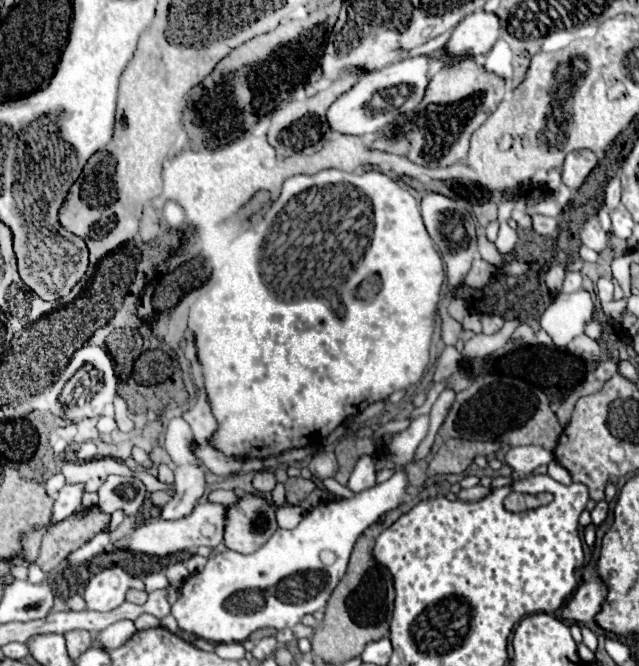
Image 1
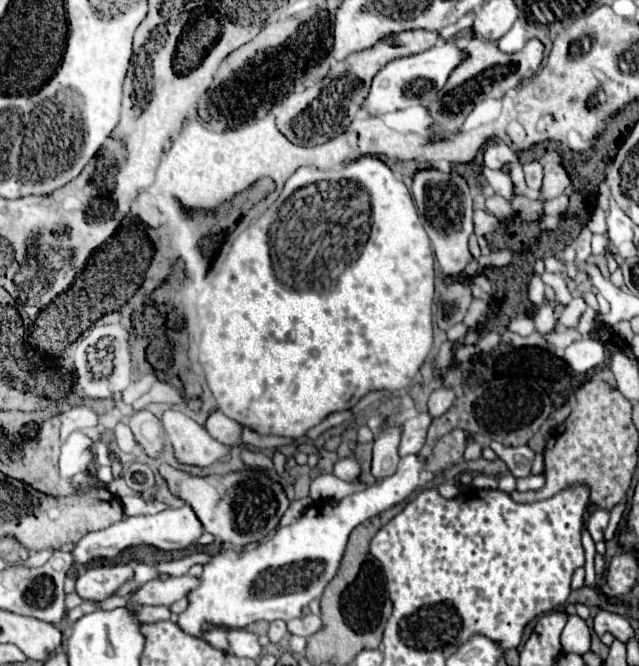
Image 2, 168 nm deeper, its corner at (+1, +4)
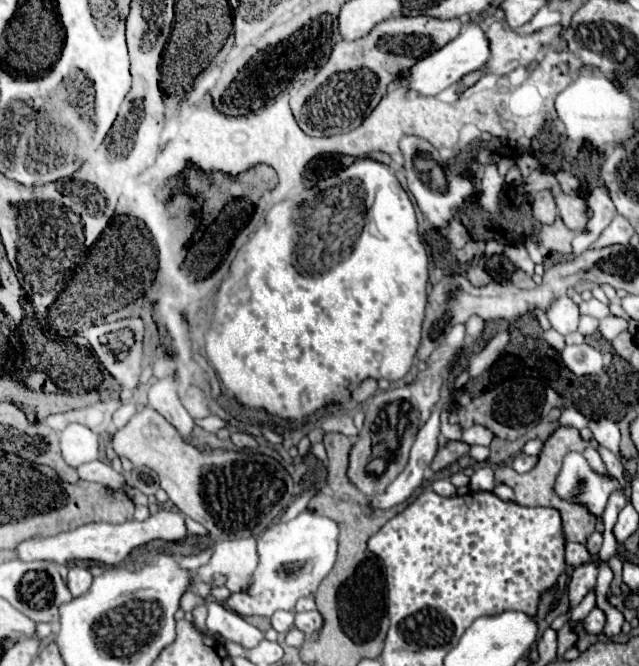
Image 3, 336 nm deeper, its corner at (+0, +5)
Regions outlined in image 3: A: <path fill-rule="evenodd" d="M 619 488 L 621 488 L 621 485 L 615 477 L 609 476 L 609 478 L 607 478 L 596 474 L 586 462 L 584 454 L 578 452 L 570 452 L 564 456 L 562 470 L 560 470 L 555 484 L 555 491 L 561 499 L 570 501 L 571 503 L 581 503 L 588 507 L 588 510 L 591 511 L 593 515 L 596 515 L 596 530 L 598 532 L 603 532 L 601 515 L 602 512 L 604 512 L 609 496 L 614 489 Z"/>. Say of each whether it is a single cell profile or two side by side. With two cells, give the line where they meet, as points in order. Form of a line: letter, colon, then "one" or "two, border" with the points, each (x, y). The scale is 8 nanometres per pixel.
A: one

